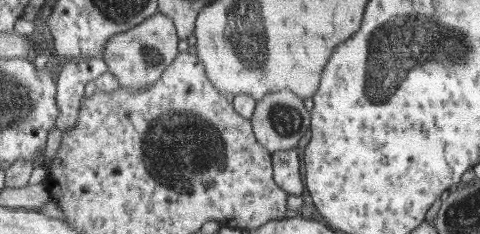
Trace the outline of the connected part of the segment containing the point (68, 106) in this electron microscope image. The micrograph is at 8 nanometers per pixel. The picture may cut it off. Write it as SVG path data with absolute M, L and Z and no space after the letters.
M103 57L70 59L59 75L58 101L61 118L58 129L64 134L76 130L80 123L86 86L108 72L108 62Z

